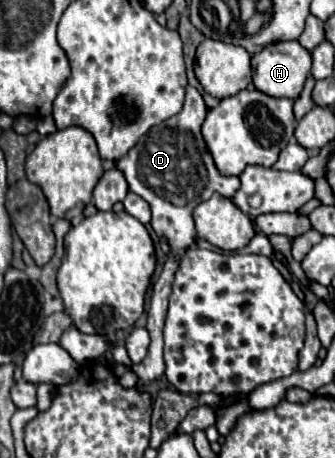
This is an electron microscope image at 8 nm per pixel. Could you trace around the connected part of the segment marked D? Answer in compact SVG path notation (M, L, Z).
M187 86L183 110L153 126L149 134L145 134L139 144L117 162L117 168L125 174L129 182L129 190L139 194L143 200L151 206L151 226L157 232L159 238L165 238L169 242L171 254L167 256L163 264L163 272L159 280L153 286L151 294L151 308L147 318L147 332L151 336L149 352L143 362L133 364L133 372L137 376L137 388L153 382L159 378L165 370L163 364L163 328L165 328L165 316L167 316L167 304L171 296L171 284L173 276L179 268L179 262L183 254L195 244L195 226L193 226L193 210L197 204L207 200L213 192L219 192L225 198L233 198L233 192L241 186L237 176L221 176L219 170L213 164L213 158L205 146L205 140L201 136L201 124L205 120L207 106L197 92L197 88Z

